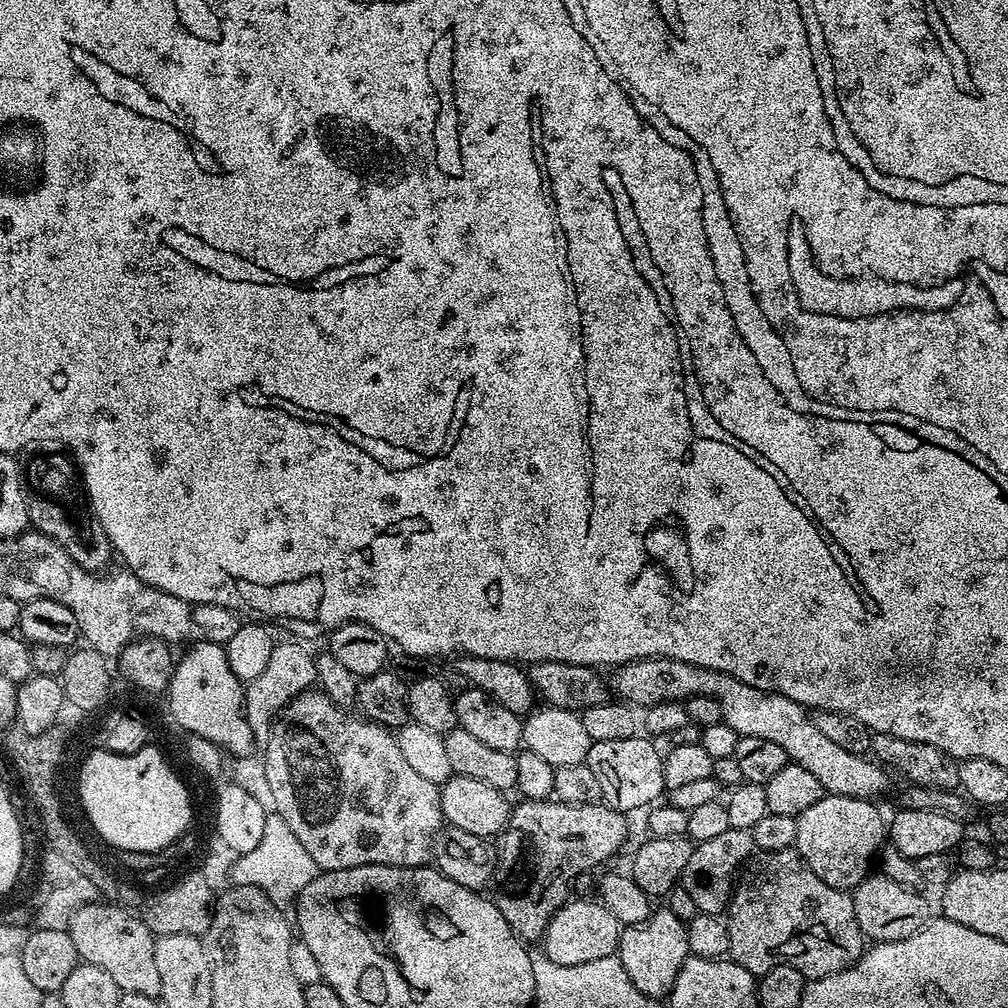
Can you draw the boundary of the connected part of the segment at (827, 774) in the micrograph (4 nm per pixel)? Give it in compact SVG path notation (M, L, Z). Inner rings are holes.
M632 660L629 664L619 665L615 672L615 695L617 692L621 701L644 710L671 700L683 702L695 696L714 698L720 719L726 726L730 726L730 730L742 738L765 740L782 746L789 761L806 769L829 796L875 801L876 796L882 795L888 788L889 773L875 759L867 755L850 754L850 750L842 750L842 746L830 742L830 738L825 738L818 726L812 724L812 717L803 706L782 694L758 690L728 674L677 660Z

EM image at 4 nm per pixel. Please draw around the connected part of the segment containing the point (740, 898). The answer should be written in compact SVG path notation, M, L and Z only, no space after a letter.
M795 847L760 852L743 869L742 878L735 881L726 909L730 934L728 956L746 970L750 970L753 976L759 978L765 976L774 966L789 964L802 973L805 981L811 982L838 975L864 955L866 937L862 934L858 918L854 914L851 891L822 882L822 878L818 878L818 874L814 874L814 870L806 866Z

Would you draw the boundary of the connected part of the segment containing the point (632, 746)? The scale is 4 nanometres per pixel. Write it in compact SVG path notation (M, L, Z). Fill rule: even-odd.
M644 734L610 742L592 741L586 763L598 781L601 801L614 811L631 814L639 808L647 809L659 801L656 799L660 795L665 795L664 757L661 749L651 743L655 744Z

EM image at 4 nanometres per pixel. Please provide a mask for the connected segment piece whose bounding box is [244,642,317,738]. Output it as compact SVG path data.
M273 643L270 658L258 678L247 681L244 689L244 717L257 737L267 737L270 725L277 715L300 692L309 691L317 683L316 661L300 644Z

